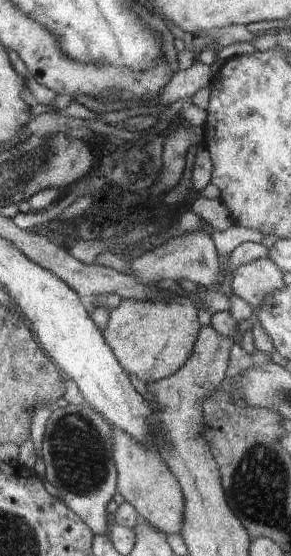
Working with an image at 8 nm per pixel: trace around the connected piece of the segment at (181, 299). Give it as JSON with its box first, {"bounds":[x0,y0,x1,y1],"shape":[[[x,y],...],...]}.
{"bounds":[103,294,201,384],"shape":[[[171,294],[170,298],[162,300],[128,300],[122,299],[118,307],[110,311],[109,320],[103,330],[104,340],[115,354],[117,361],[126,369],[127,373],[135,373],[146,384],[173,375],[185,365],[191,355],[201,325],[195,302],[185,294],[179,296]]]}

